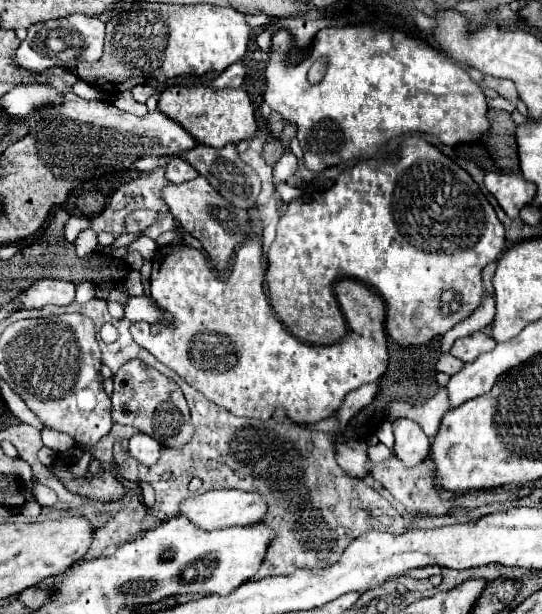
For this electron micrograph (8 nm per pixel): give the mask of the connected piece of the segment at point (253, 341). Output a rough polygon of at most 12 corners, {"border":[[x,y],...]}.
{"border":[[261,234],[227,270],[161,246],[131,334],[237,416],[333,416],[389,364],[383,300],[341,280],[347,334],[295,338]]}

